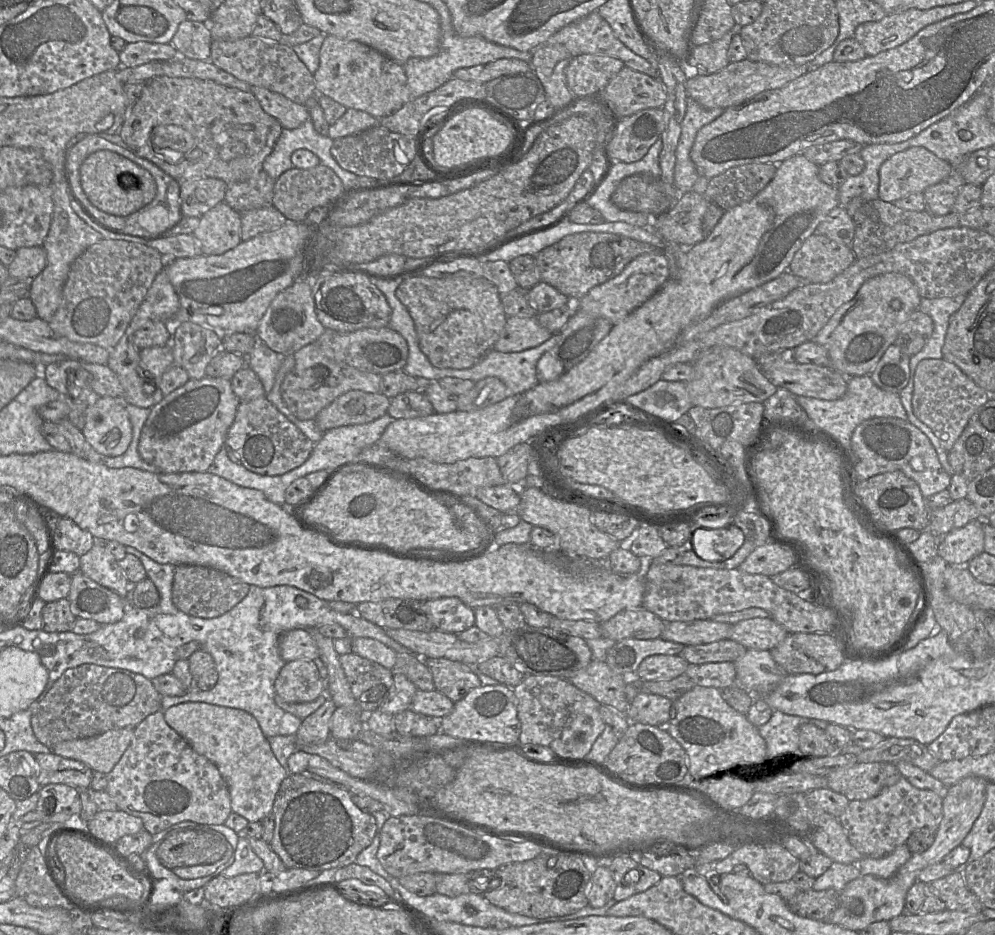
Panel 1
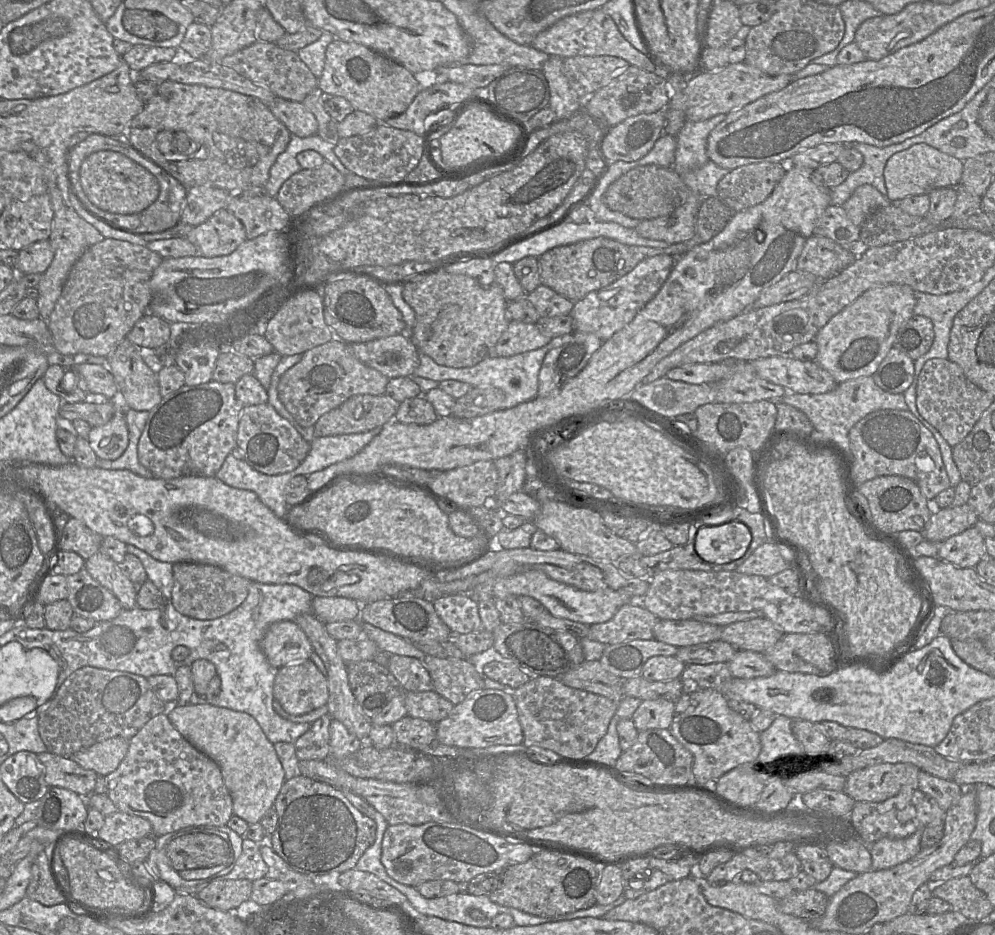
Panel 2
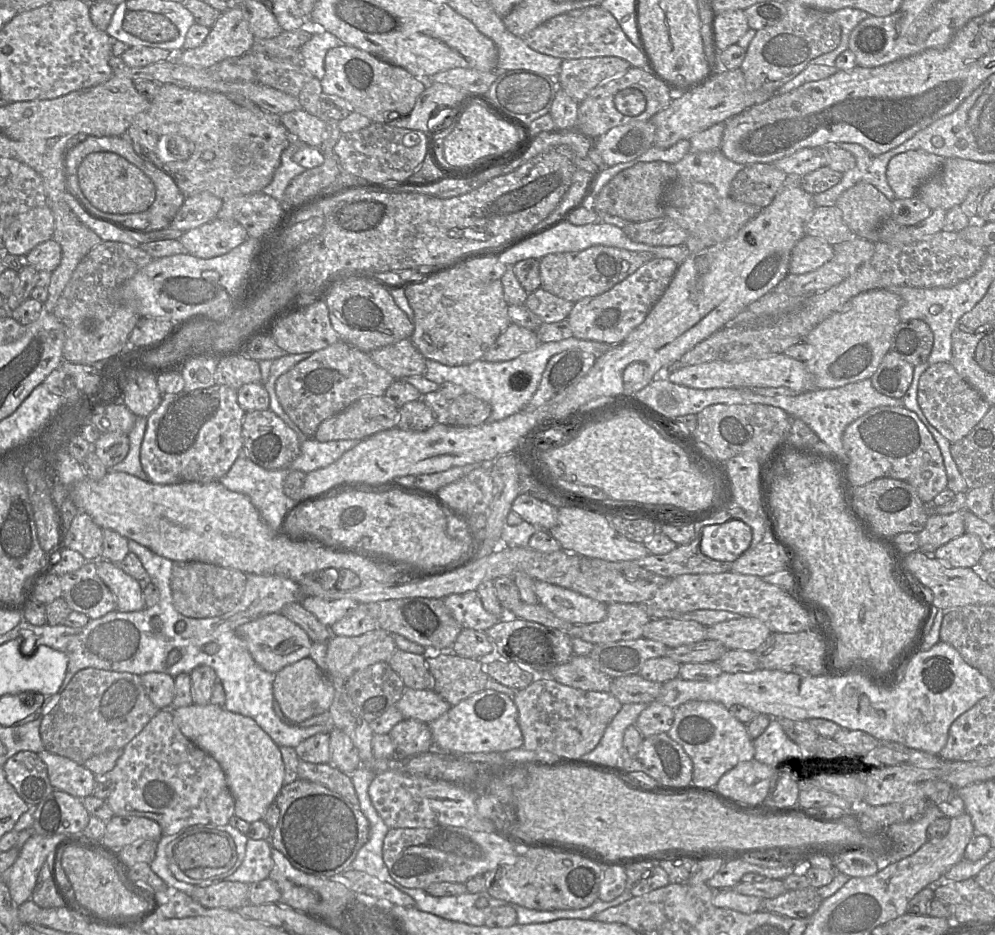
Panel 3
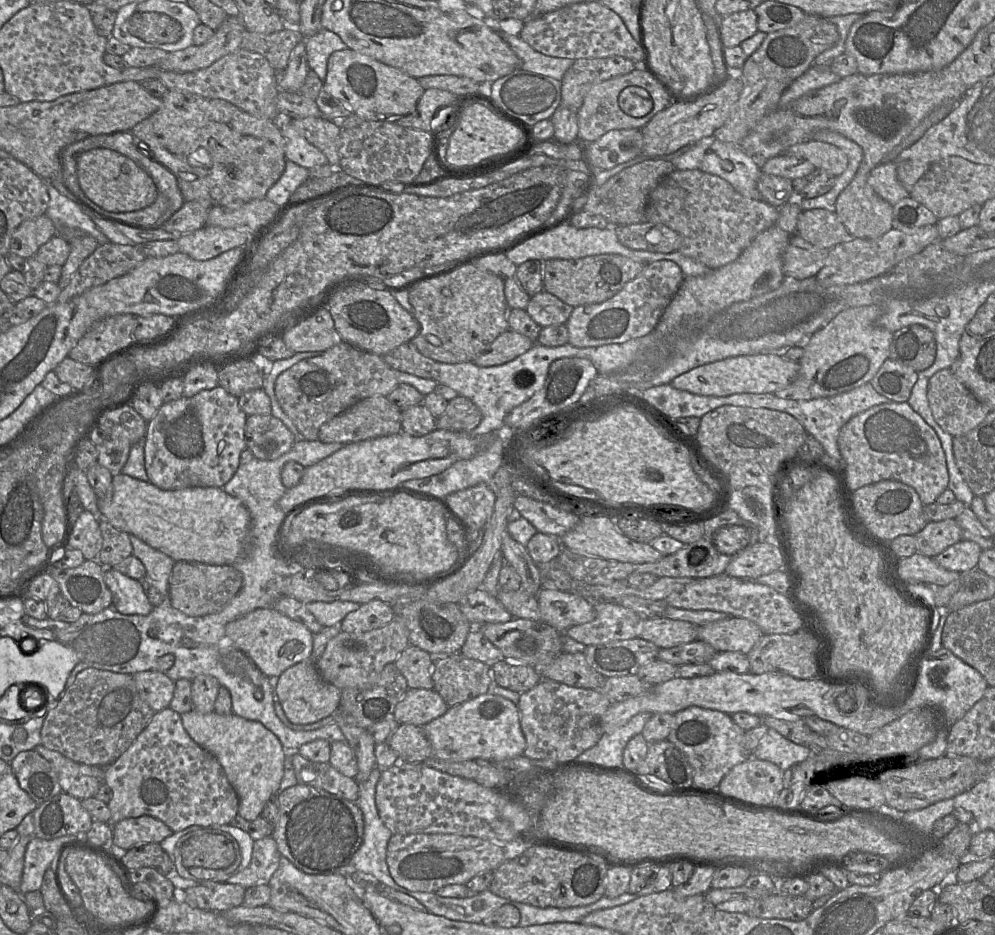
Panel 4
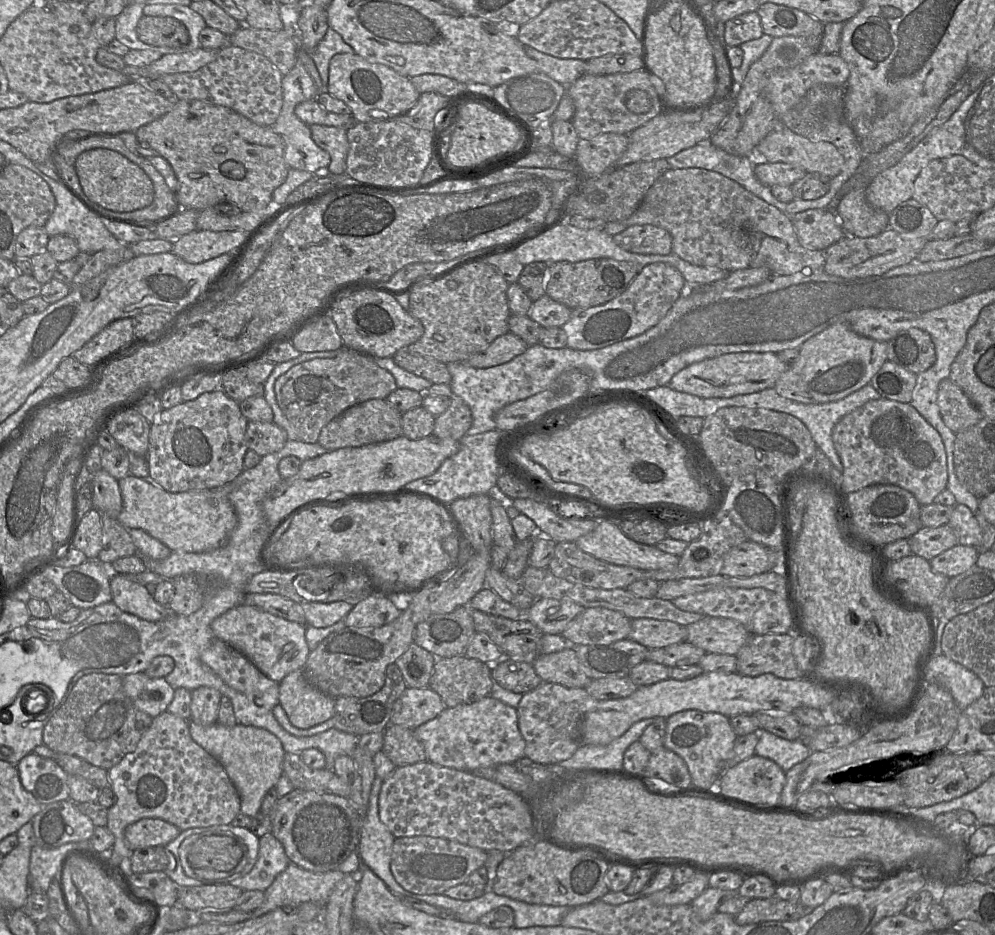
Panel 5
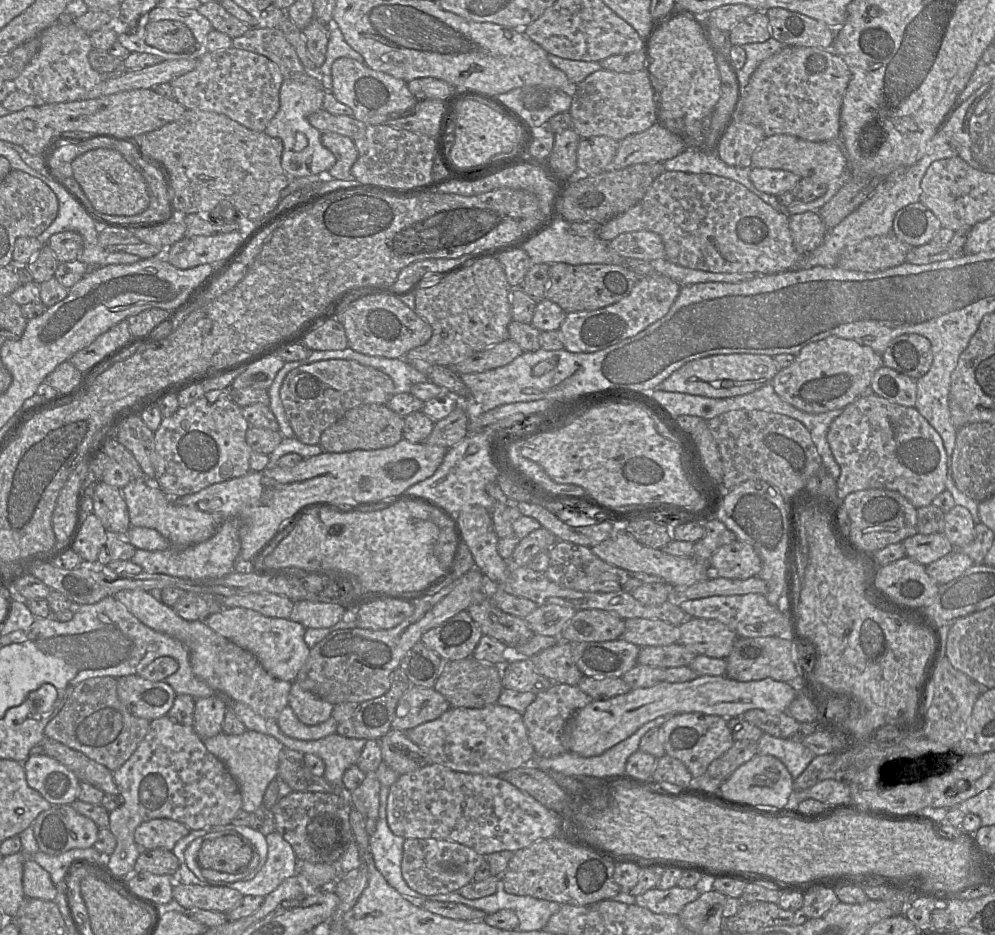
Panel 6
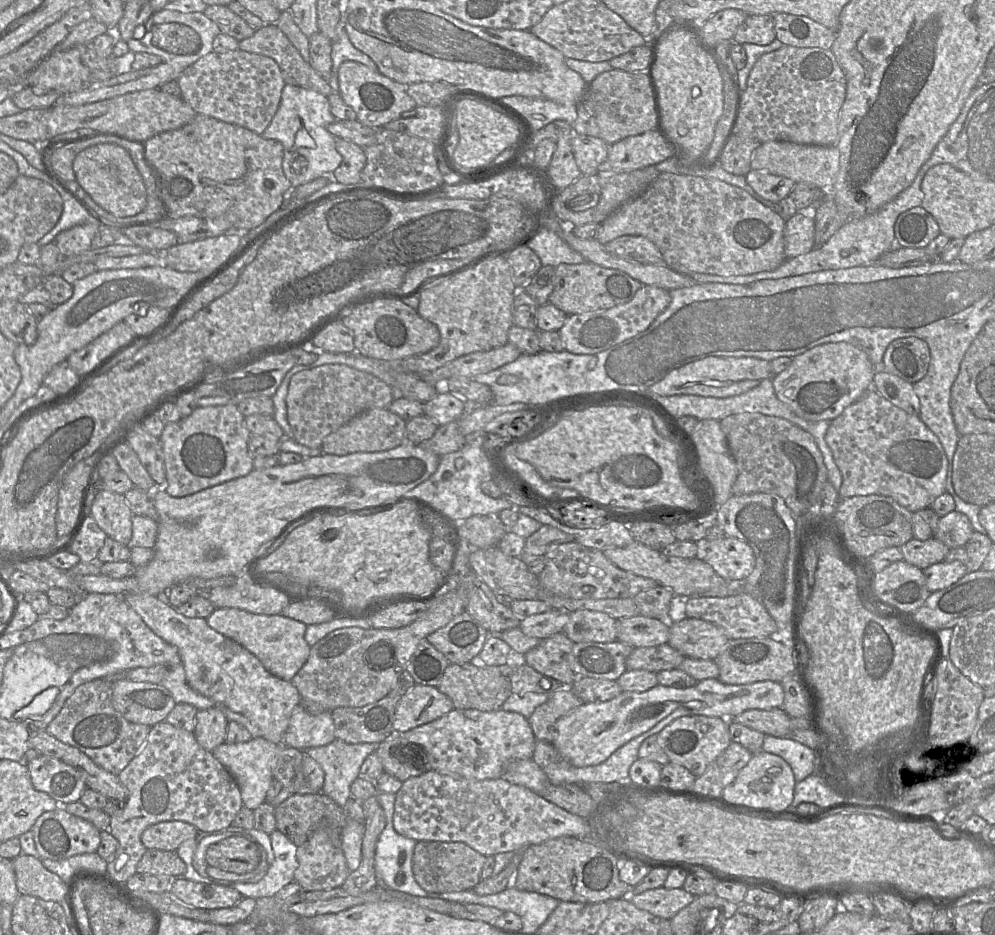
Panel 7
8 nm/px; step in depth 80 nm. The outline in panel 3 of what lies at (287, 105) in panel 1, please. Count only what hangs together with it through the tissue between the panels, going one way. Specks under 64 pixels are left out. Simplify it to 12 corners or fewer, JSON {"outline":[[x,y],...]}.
{"outline":[[304,109],[279,121],[293,139],[311,147],[325,140],[326,124]]}

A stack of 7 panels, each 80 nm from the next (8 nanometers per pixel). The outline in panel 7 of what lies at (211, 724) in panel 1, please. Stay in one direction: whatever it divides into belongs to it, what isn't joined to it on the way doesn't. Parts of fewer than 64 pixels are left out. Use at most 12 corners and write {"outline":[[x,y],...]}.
{"outline":[[264,737],[224,742],[215,758],[245,807],[266,801],[280,745]]}

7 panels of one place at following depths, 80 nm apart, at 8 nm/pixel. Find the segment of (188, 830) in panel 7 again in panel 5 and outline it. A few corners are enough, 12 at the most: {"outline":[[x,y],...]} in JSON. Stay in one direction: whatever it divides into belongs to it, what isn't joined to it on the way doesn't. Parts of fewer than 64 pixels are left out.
{"outline":[[142,818],[127,826],[134,851],[165,847],[180,833],[161,818]]}

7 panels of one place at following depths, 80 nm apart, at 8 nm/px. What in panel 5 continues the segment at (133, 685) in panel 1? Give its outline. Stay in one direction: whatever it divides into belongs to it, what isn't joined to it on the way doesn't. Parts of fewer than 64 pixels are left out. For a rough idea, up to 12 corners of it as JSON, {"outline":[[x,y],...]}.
{"outline":[[82,676],[43,744],[109,770],[153,718],[122,676]]}

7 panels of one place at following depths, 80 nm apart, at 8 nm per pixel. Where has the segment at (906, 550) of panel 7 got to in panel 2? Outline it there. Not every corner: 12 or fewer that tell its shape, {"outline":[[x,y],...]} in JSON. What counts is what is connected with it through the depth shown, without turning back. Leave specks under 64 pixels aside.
{"outline":[[968,503],[931,508],[925,540],[941,543],[979,520]]}

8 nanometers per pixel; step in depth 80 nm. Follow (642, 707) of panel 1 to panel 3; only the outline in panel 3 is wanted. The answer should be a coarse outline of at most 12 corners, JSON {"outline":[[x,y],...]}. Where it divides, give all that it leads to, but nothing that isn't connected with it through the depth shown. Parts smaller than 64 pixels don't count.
{"outline":[[647,704],[635,725],[644,738],[667,733],[675,709]]}

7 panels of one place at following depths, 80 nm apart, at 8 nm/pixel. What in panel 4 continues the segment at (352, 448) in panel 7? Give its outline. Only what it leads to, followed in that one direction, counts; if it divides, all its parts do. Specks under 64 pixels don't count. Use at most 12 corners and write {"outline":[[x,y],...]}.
{"outline":[[385,396],[360,400],[324,423],[318,440],[347,445],[402,432]]}

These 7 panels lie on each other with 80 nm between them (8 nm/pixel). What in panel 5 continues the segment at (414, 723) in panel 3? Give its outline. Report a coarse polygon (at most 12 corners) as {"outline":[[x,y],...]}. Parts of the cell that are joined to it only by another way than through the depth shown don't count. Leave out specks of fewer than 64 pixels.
{"outline":[[389,725],[383,752],[396,767],[428,761],[412,729]]}

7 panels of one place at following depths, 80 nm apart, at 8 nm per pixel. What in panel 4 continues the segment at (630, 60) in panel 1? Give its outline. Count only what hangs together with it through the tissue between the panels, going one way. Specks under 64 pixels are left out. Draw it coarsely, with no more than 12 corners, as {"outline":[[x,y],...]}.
{"outline":[[599,1],[524,22],[519,36],[556,58],[640,63],[620,16]]}

